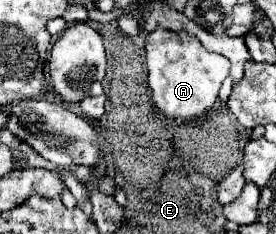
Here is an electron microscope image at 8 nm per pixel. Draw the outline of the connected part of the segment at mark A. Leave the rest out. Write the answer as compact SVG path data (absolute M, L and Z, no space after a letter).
M154 30L146 36L146 64L148 64L148 86L152 88L152 98L156 108L166 118L178 120L196 120L206 118L212 110L214 102L218 100L220 84L228 78L230 60L222 54L212 54L200 46L198 38L188 36L186 32L172 32L172 30Z

